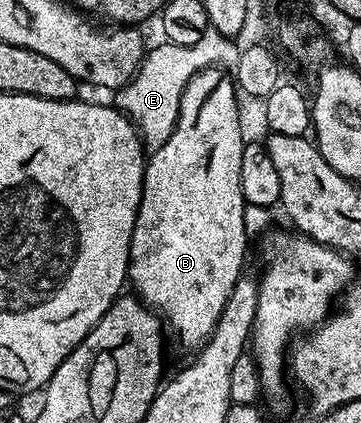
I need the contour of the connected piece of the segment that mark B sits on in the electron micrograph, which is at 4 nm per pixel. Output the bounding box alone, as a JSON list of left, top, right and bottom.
[127,66,251,349]

